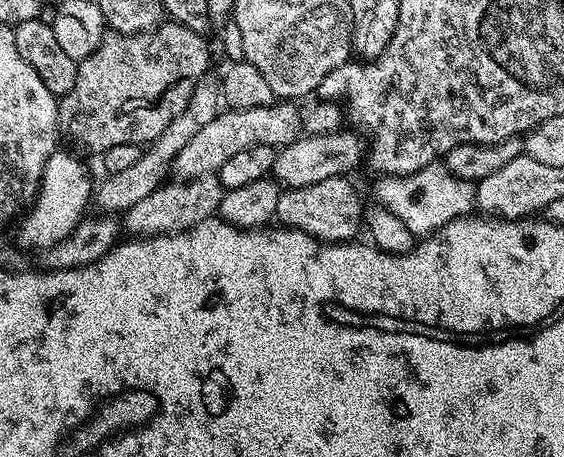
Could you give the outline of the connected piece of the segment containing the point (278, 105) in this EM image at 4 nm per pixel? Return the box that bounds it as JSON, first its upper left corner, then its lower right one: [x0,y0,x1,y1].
[171,101,302,181]

